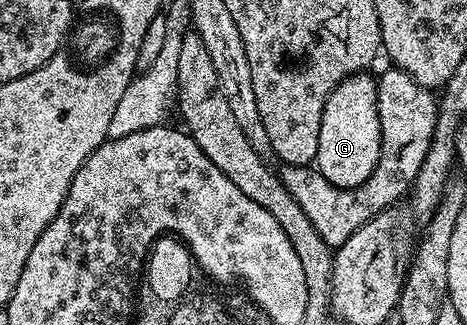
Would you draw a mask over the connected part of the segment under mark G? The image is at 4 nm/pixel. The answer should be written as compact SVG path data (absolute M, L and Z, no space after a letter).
M369 71L344 78L328 96L320 122L320 142L314 164L332 186L355 188L372 174L382 149L378 113L378 81Z

